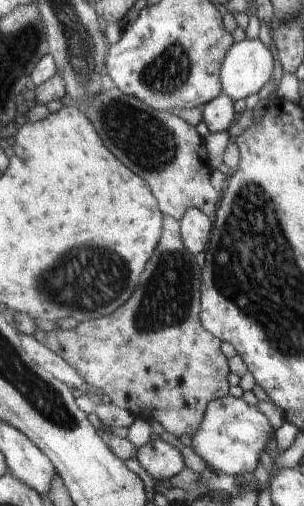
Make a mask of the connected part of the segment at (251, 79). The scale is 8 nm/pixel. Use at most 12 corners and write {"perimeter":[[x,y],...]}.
{"perimeter":[[260,39],[233,43],[222,62],[221,95],[257,94],[273,70]]}

